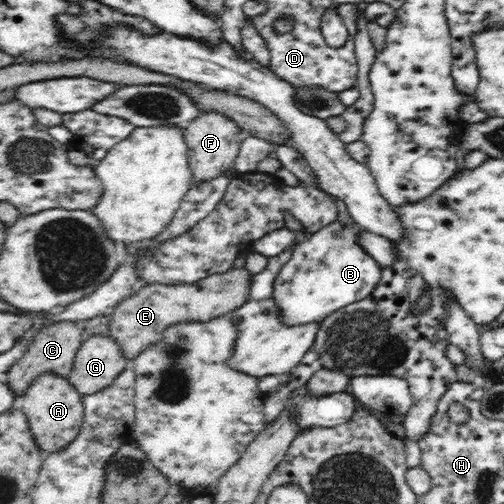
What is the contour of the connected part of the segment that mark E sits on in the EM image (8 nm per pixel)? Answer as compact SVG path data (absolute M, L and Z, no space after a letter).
M242 267L207 276L192 284L146 283L138 292L126 297L109 312L107 336L118 343L128 360L132 360L143 350L160 342L164 330L172 324L208 322L242 306L250 300L251 276L251 272Z

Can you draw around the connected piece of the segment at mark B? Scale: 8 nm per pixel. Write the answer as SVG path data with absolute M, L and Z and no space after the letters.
M334 220L328 226L320 228L303 240L292 250L290 260L283 264L274 279L273 298L279 308L279 319L287 326L300 326L308 322L320 322L331 312L347 304L362 300L374 290L381 277L381 267L359 244L357 232L360 227L344 226Z

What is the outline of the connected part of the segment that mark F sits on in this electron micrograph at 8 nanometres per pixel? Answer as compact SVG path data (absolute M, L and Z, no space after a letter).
M215 110L204 111L204 114L184 126L183 137L187 142L187 157L193 172L193 184L212 180L233 167L239 151L240 134L242 129L232 119Z

